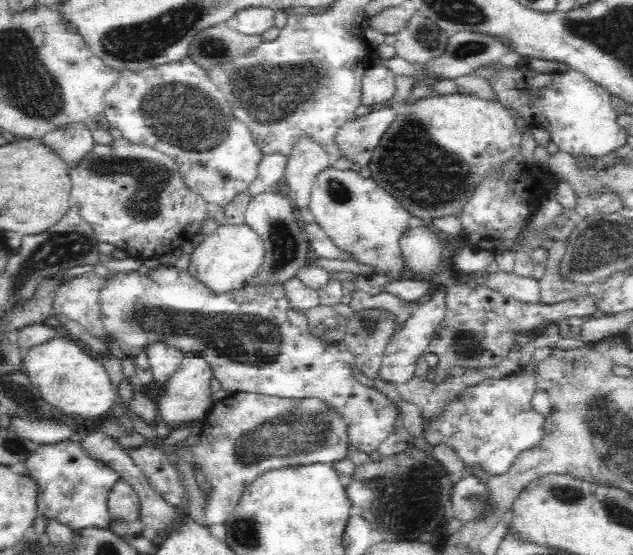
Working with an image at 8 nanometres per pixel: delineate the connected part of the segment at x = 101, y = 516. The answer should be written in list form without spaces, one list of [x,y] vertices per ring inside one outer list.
[[[79,438],[38,446],[25,462],[36,483],[37,512],[65,524],[71,531],[89,527],[107,529],[112,523],[107,499],[111,488],[122,480],[107,464],[85,455]]]

